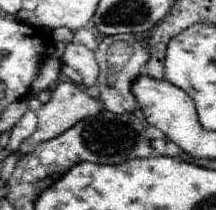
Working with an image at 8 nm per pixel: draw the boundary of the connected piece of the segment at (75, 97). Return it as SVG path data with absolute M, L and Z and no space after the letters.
M59 80L55 90L51 92L51 98L47 104L43 104L37 114L37 130L21 144L19 154L31 152L37 144L51 140L65 130L69 130L73 124L87 116L95 116L103 110L103 104L95 98L91 98L85 90L81 90L77 84L69 80Z

